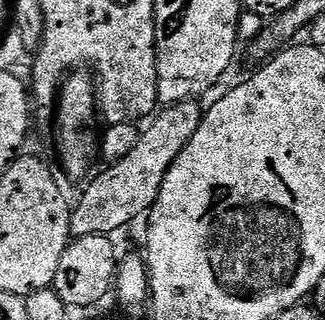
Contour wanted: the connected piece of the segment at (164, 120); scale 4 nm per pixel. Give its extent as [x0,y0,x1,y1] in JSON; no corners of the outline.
[71,101,205,238]

